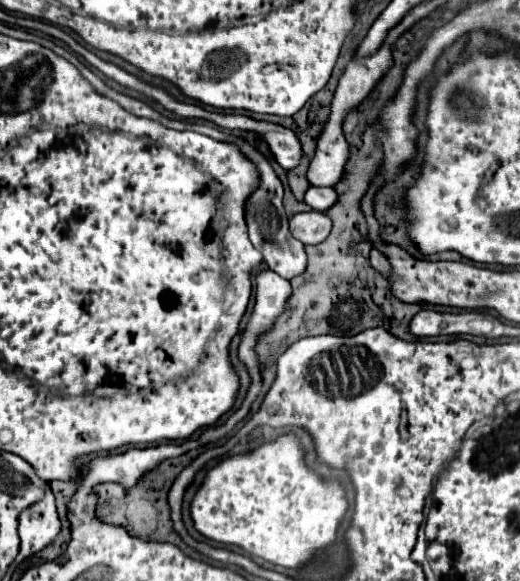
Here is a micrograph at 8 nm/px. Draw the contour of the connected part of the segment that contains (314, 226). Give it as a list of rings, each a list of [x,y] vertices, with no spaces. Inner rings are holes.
[[[302,212],[290,218],[290,232],[302,244],[320,244],[330,234],[330,218],[324,212]]]

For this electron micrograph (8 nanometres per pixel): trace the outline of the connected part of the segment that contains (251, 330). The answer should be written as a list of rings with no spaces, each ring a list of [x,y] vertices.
[[[262,270],[256,274],[256,302],[248,324],[240,332],[238,346],[238,360],[244,366],[256,362],[254,344],[258,340],[258,332],[268,330],[274,324],[274,318],[278,318],[278,314],[284,310],[286,298],[290,294],[292,294],[290,282],[274,274],[272,270]]]

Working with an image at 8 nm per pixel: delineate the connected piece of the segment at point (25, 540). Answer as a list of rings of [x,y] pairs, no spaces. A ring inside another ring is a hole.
[[[46,488],[44,498],[28,508],[24,508],[18,516],[18,536],[20,550],[14,564],[22,562],[28,554],[34,554],[48,546],[60,534],[60,520],[56,512],[56,504],[52,504],[52,492]]]

